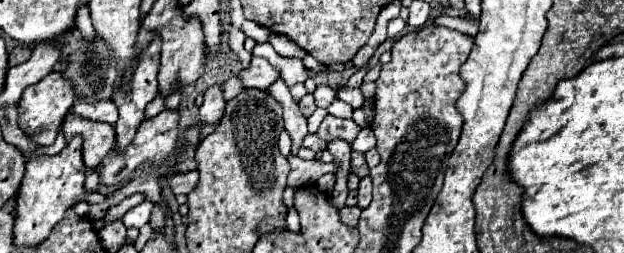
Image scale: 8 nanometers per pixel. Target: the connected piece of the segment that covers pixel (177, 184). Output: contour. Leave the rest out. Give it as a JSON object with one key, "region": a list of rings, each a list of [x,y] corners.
{"region":[[[196,170],[188,172],[188,174],[176,174],[170,180],[170,188],[174,194],[188,194],[188,192],[192,192],[192,188],[196,188],[198,178],[200,178],[200,174]]]}

